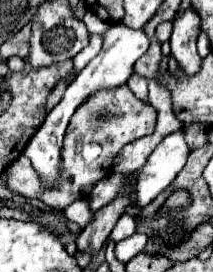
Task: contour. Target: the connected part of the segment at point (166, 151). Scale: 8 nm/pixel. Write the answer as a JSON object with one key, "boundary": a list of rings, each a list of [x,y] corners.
{"boundary":[[[179,127],[153,149],[147,163],[139,169],[135,207],[141,209],[149,201],[153,201],[185,167],[187,157],[189,157],[189,147],[183,139],[183,127]]]}

